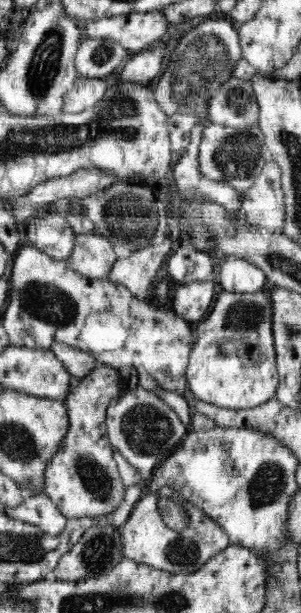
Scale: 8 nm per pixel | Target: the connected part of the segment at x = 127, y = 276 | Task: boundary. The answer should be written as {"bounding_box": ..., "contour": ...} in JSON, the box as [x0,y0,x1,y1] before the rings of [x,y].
{"bounding_box":[106,232,175,301],"contour":[[[168,232],[167,239],[161,245],[147,246],[125,257],[118,257],[106,277],[113,283],[127,287],[139,301],[148,301],[152,291],[151,283],[175,246]]]}

